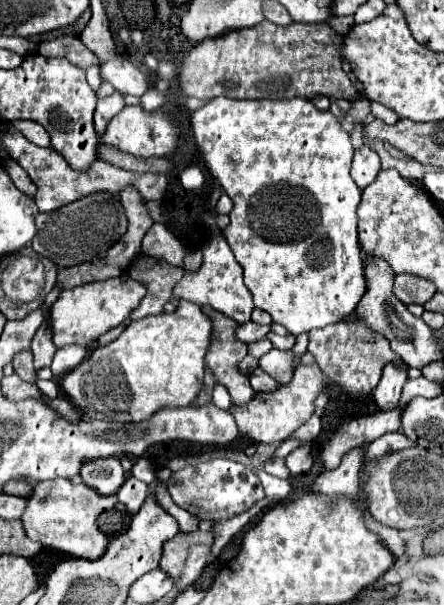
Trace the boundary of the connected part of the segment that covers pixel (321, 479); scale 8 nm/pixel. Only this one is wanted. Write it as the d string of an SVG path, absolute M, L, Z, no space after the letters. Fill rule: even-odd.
M354 449L350 451L338 469L330 473L320 473L314 483L310 485L310 491L314 493L324 493L324 495L348 495L356 497L358 495L358 471L362 465L362 455L364 449Z

